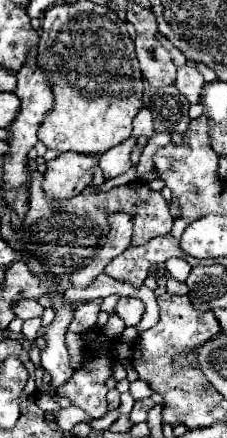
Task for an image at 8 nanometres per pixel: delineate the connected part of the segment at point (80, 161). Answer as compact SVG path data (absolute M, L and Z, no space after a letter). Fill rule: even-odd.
M63 153L47 163L43 191L47 199L61 201L79 195L91 183L91 167L97 165L97 155Z

